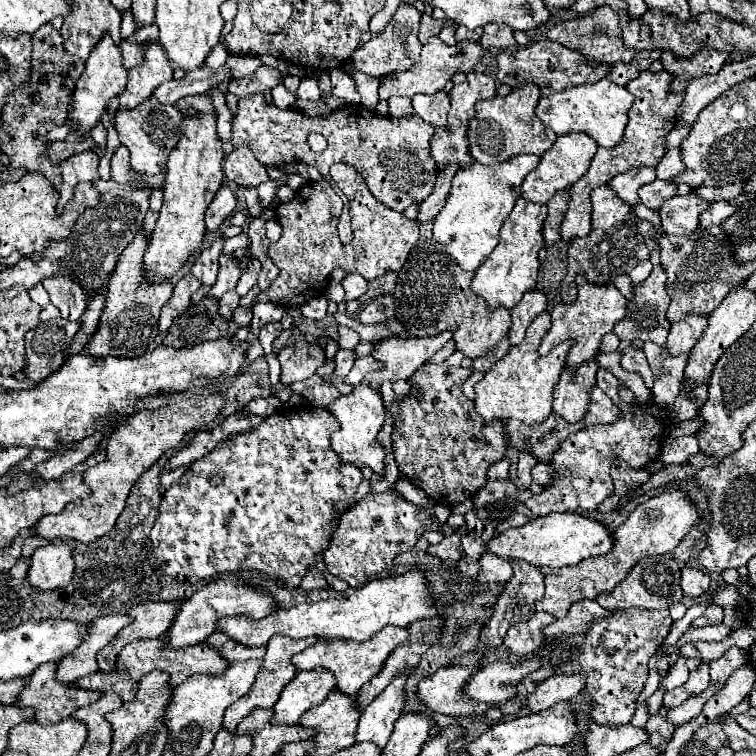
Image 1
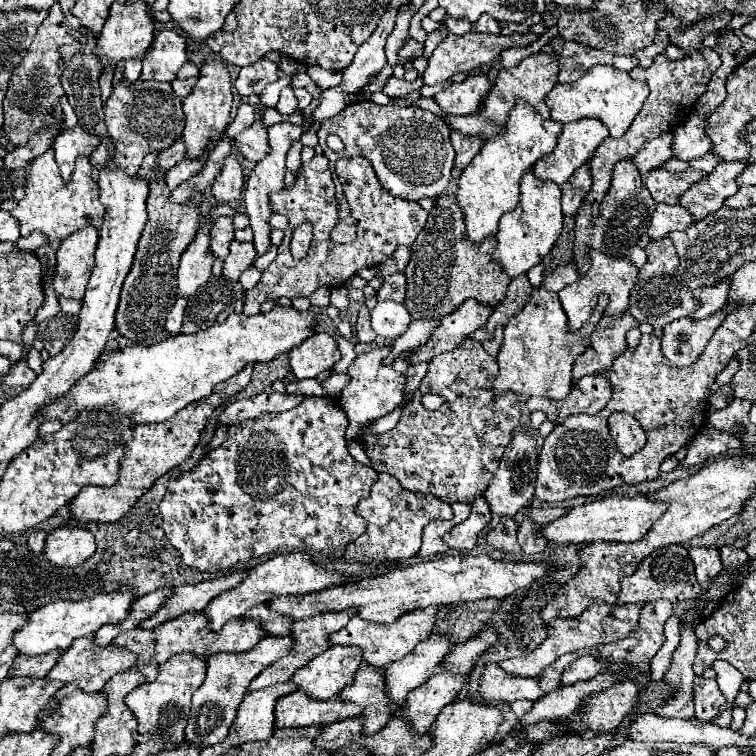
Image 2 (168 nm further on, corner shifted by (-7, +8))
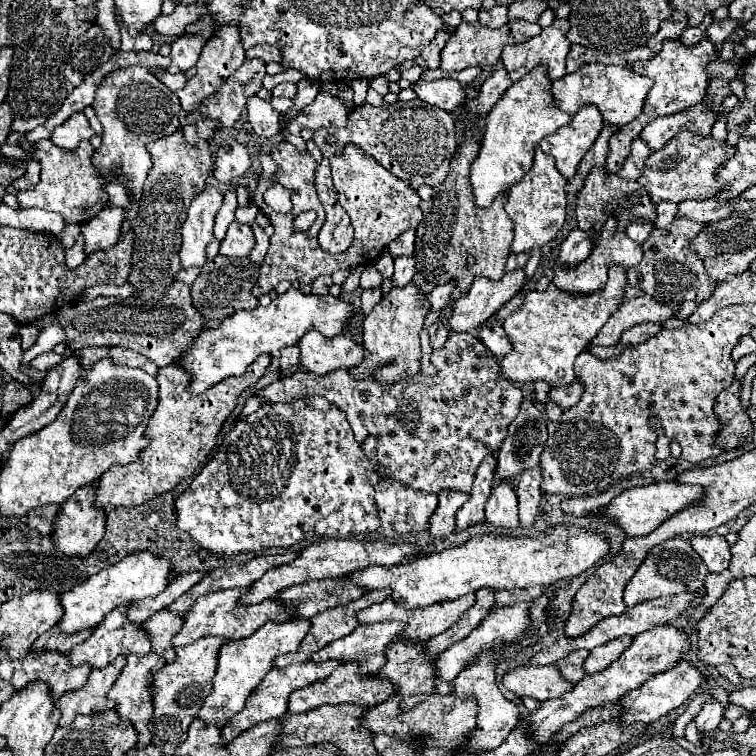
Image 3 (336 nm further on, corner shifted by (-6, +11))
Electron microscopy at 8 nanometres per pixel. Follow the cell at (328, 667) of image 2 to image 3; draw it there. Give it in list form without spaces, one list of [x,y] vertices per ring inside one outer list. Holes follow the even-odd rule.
[[[386,621],[374,625],[358,625],[350,635],[338,639],[312,655],[312,661],[342,659],[358,661],[362,675],[372,675],[386,663],[386,645],[390,645],[398,633],[406,627],[404,621]]]

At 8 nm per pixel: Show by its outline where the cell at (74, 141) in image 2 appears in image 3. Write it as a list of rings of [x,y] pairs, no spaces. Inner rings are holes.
[[[80,111],[80,113],[74,113],[62,125],[58,125],[58,129],[54,129],[54,133],[52,133],[50,139],[58,147],[74,151],[82,139],[90,139],[92,135],[94,135],[94,131],[92,131],[86,115]]]

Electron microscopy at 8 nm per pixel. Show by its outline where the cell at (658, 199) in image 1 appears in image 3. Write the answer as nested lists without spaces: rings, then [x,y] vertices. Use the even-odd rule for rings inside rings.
[[[686,131],[648,157],[646,169],[638,177],[638,183],[648,191],[652,203],[660,203],[660,201],[682,203],[688,199],[696,199],[696,201],[710,199],[722,189],[726,189],[726,185],[722,185],[716,179],[716,171],[732,155],[734,155],[734,145],[714,139],[712,133],[708,133],[708,137],[698,137],[698,133]]]

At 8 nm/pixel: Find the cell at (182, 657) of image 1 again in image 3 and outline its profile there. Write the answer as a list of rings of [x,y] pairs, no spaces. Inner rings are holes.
[[[236,587],[236,589],[226,589],[226,591],[216,591],[216,593],[208,593],[204,597],[198,597],[196,603],[184,613],[184,625],[180,629],[180,633],[172,639],[174,647],[180,645],[190,645],[200,637],[208,637],[208,635],[220,635],[228,641],[236,641],[236,639],[244,639],[250,637],[254,631],[258,631],[264,623],[268,621],[288,621],[290,615],[286,613],[286,609],[282,609],[282,605],[278,605],[278,601],[274,599],[266,599],[258,605],[242,605],[240,603],[240,595],[246,591],[248,587]]]

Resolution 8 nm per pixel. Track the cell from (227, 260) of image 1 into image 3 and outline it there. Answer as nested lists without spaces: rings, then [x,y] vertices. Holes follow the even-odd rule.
[[[234,221],[228,227],[224,241],[220,243],[220,255],[230,257],[230,259],[238,259],[238,257],[250,255],[252,247],[254,247],[254,237],[252,237],[250,225]]]

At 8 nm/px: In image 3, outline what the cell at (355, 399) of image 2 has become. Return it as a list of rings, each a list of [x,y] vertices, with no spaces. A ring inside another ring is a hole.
[[[410,283],[406,287],[392,287],[366,315],[364,319],[364,347],[368,349],[368,355],[364,361],[350,369],[354,377],[362,377],[364,369],[376,369],[376,379],[380,383],[394,383],[404,377],[412,377],[420,371],[420,329],[424,327],[424,313],[430,311],[428,297],[420,291],[416,283]]]

